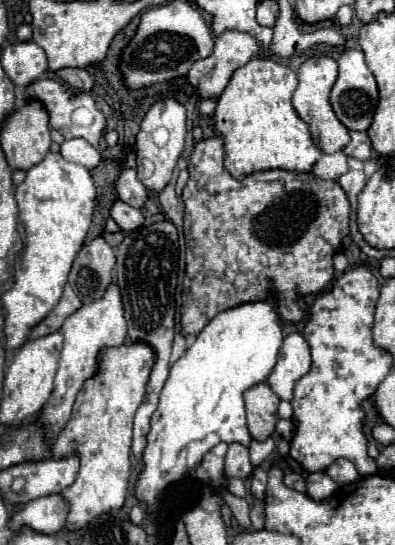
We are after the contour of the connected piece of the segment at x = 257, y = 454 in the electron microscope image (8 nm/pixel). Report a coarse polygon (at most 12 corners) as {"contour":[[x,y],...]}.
{"contour":[[273,438],[251,440],[251,462],[259,466],[275,444]]}

